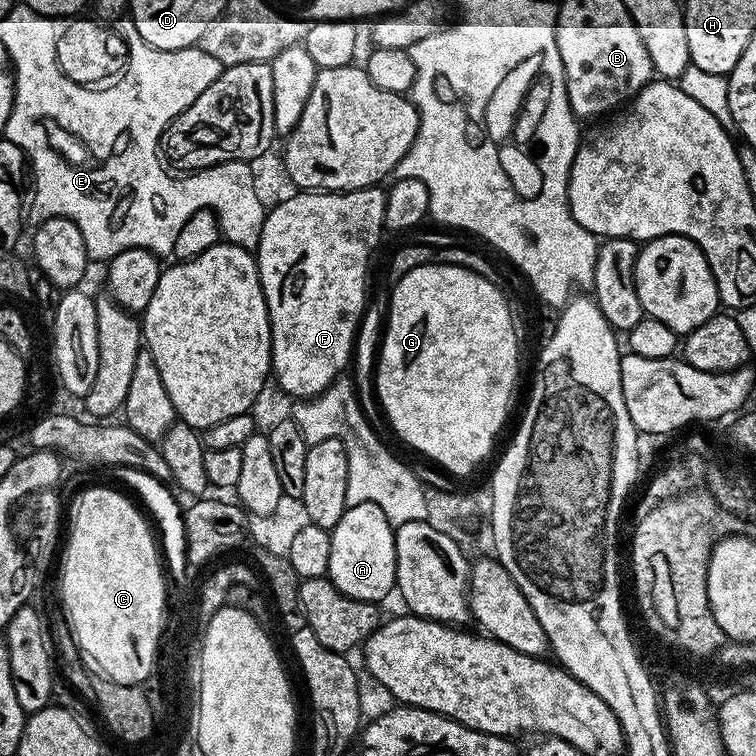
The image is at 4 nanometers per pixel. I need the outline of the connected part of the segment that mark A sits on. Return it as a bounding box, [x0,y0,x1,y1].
[327,503,396,600]

